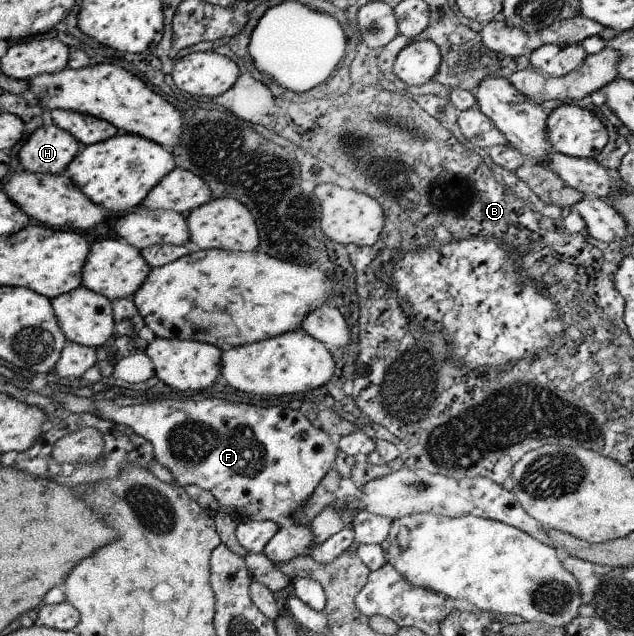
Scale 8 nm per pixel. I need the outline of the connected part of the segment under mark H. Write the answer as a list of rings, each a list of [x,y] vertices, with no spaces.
[[[55,124],[41,126],[19,151],[19,163],[35,174],[61,175],[82,151],[77,137]]]

